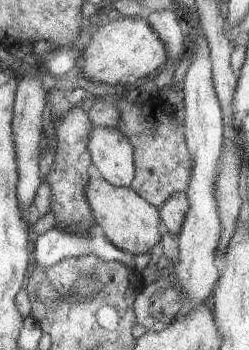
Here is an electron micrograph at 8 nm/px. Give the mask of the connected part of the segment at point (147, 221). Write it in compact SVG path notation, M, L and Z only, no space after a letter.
M93 173L88 183L87 193L96 215L96 223L105 235L123 251L133 255L151 253L151 249L163 239L163 221L160 208L149 203L131 186L117 187L105 178Z

